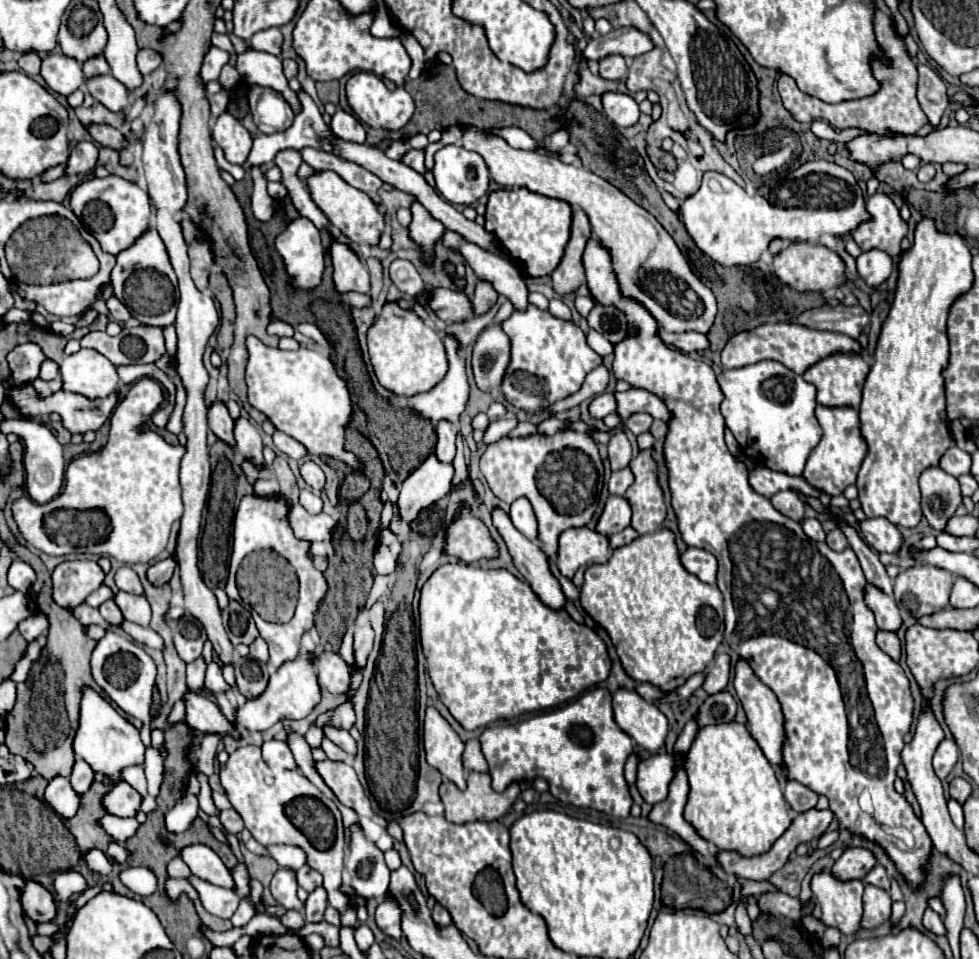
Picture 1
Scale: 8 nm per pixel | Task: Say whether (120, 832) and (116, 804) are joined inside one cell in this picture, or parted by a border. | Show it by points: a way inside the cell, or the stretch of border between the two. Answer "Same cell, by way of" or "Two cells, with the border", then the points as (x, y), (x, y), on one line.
Two cells, with the border (107, 814), (123, 818), (135, 817)

